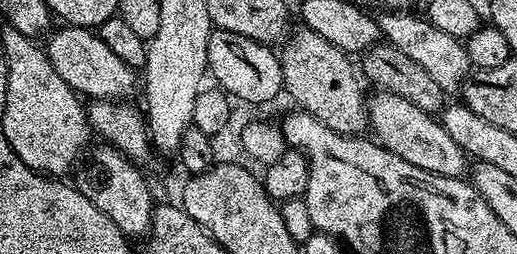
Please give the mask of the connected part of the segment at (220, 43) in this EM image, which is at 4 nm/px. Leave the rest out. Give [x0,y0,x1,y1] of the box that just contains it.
[207,28,284,105]

